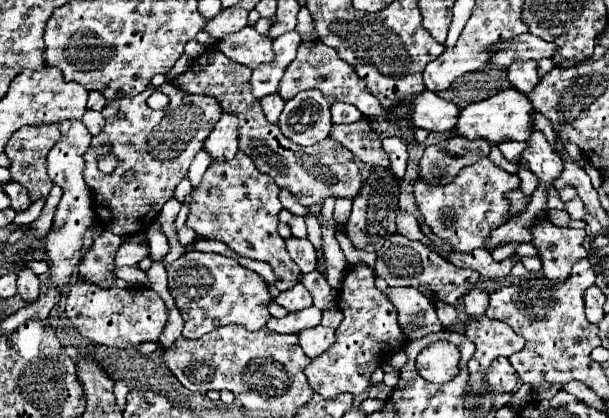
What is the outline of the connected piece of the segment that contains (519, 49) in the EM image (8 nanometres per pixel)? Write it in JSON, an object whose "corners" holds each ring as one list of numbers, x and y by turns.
{"corners":[[521,34,507,42,501,42,493,48,491,64,509,66,513,62,527,62,527,60,543,60,553,58,557,54,557,46,553,42,545,42,533,34]]}

